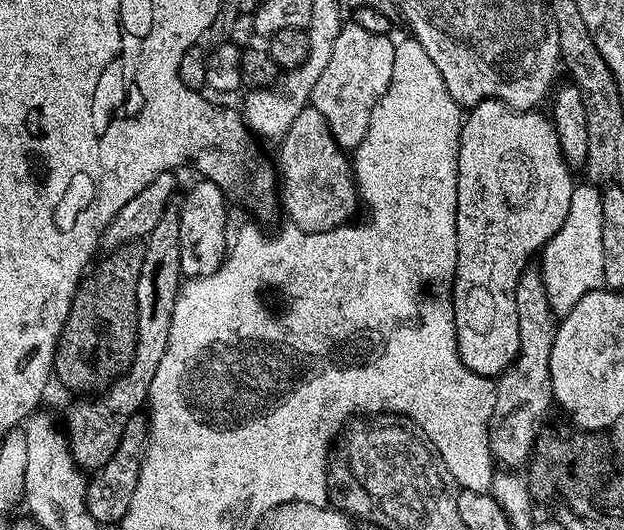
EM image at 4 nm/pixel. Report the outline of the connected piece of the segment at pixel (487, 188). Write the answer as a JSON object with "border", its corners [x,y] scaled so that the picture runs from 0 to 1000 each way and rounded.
{"border":[[[777,191],[768,192],[764,198],[753,202],[752,213],[744,221],[742,240],[736,251],[736,285],[732,287],[732,377],[726,385],[726,417],[729,421],[729,458],[732,460],[732,491],[729,492],[729,538],[723,543],[723,572],[726,574],[726,589],[729,591],[729,642],[736,651],[736,670],[739,679],[745,687],[745,694],[752,694],[761,704],[776,706],[782,709],[798,709],[806,704],[808,698],[817,691],[821,679],[829,672],[832,662],[832,621],[829,619],[829,566],[825,564],[825,545],[832,534],[832,521],[846,504],[848,494],[845,487],[851,487],[865,477],[870,466],[875,464],[877,455],[896,436],[905,423],[905,415],[915,408],[915,374],[925,364],[925,351],[915,345],[917,323],[912,319],[907,306],[902,302],[902,289],[896,277],[896,266],[893,264],[893,249],[889,247],[889,232],[875,213],[864,215],[857,208],[821,208],[806,192]]]}

